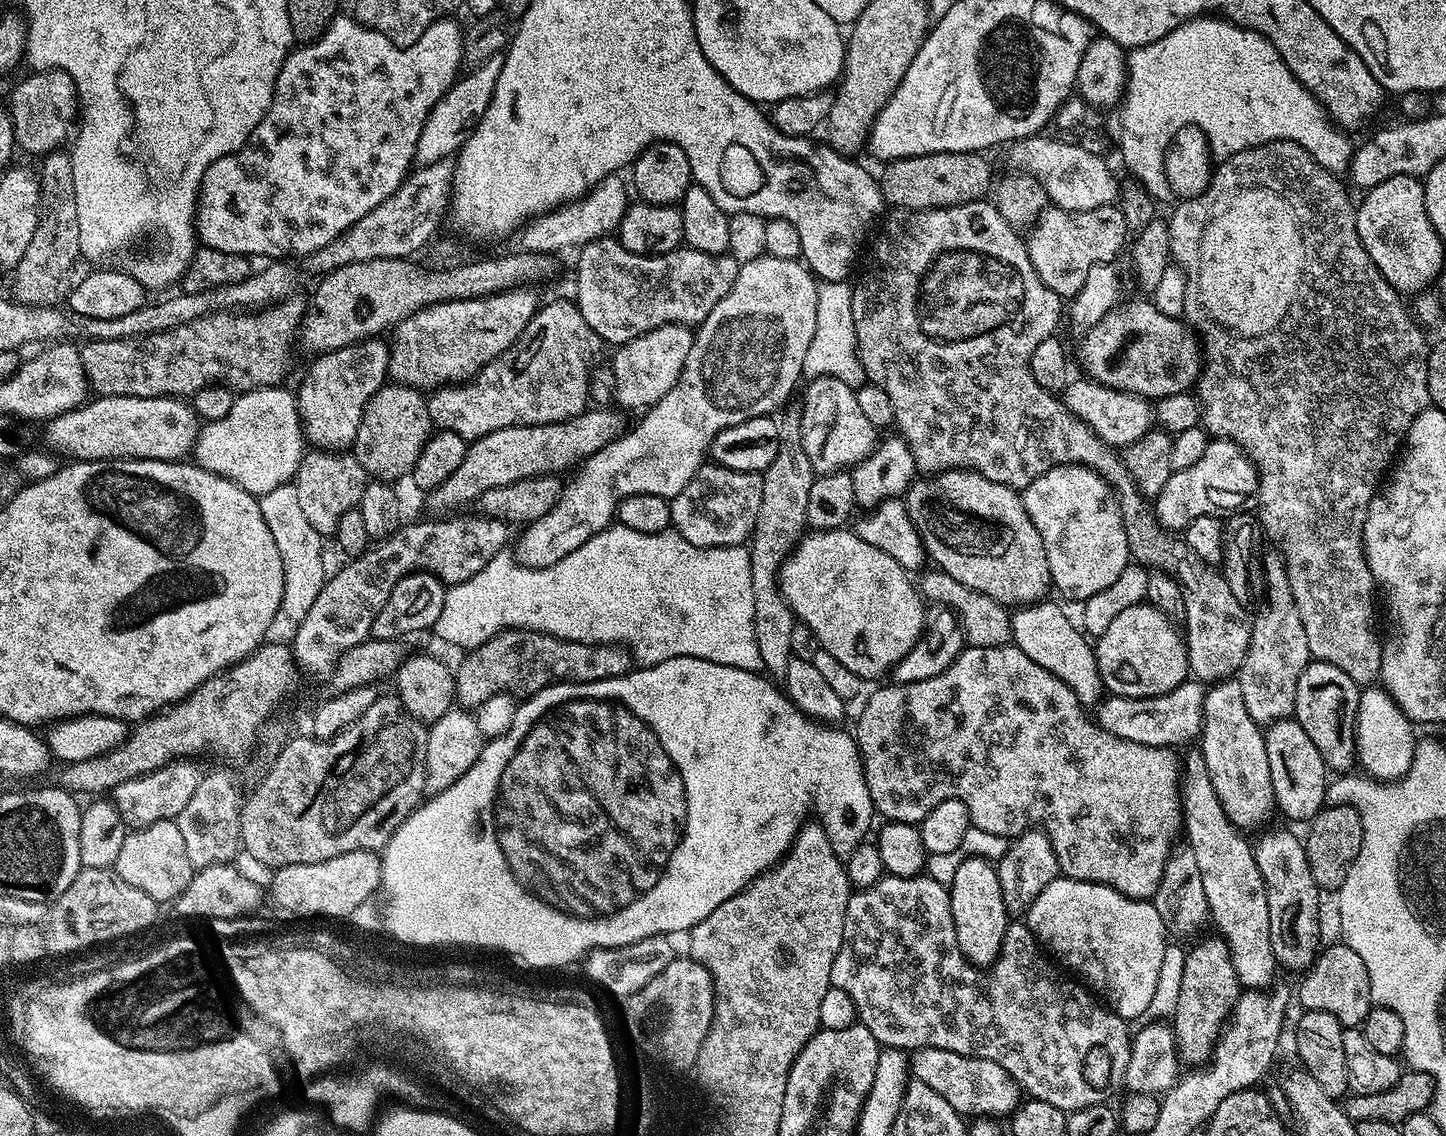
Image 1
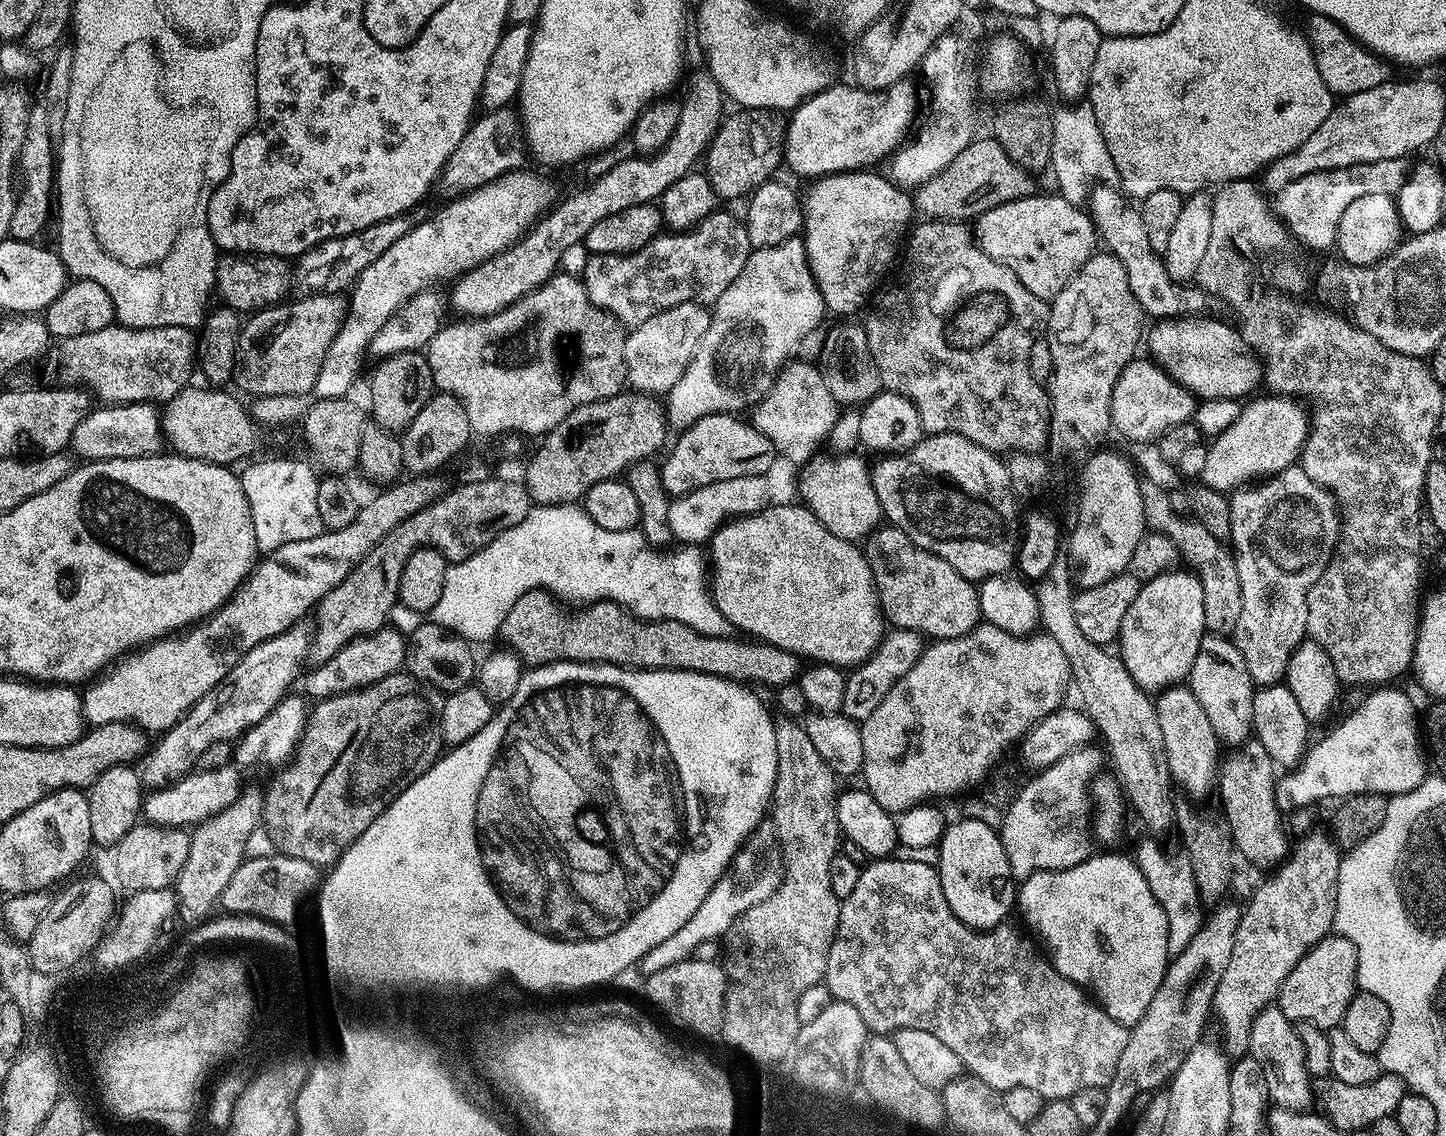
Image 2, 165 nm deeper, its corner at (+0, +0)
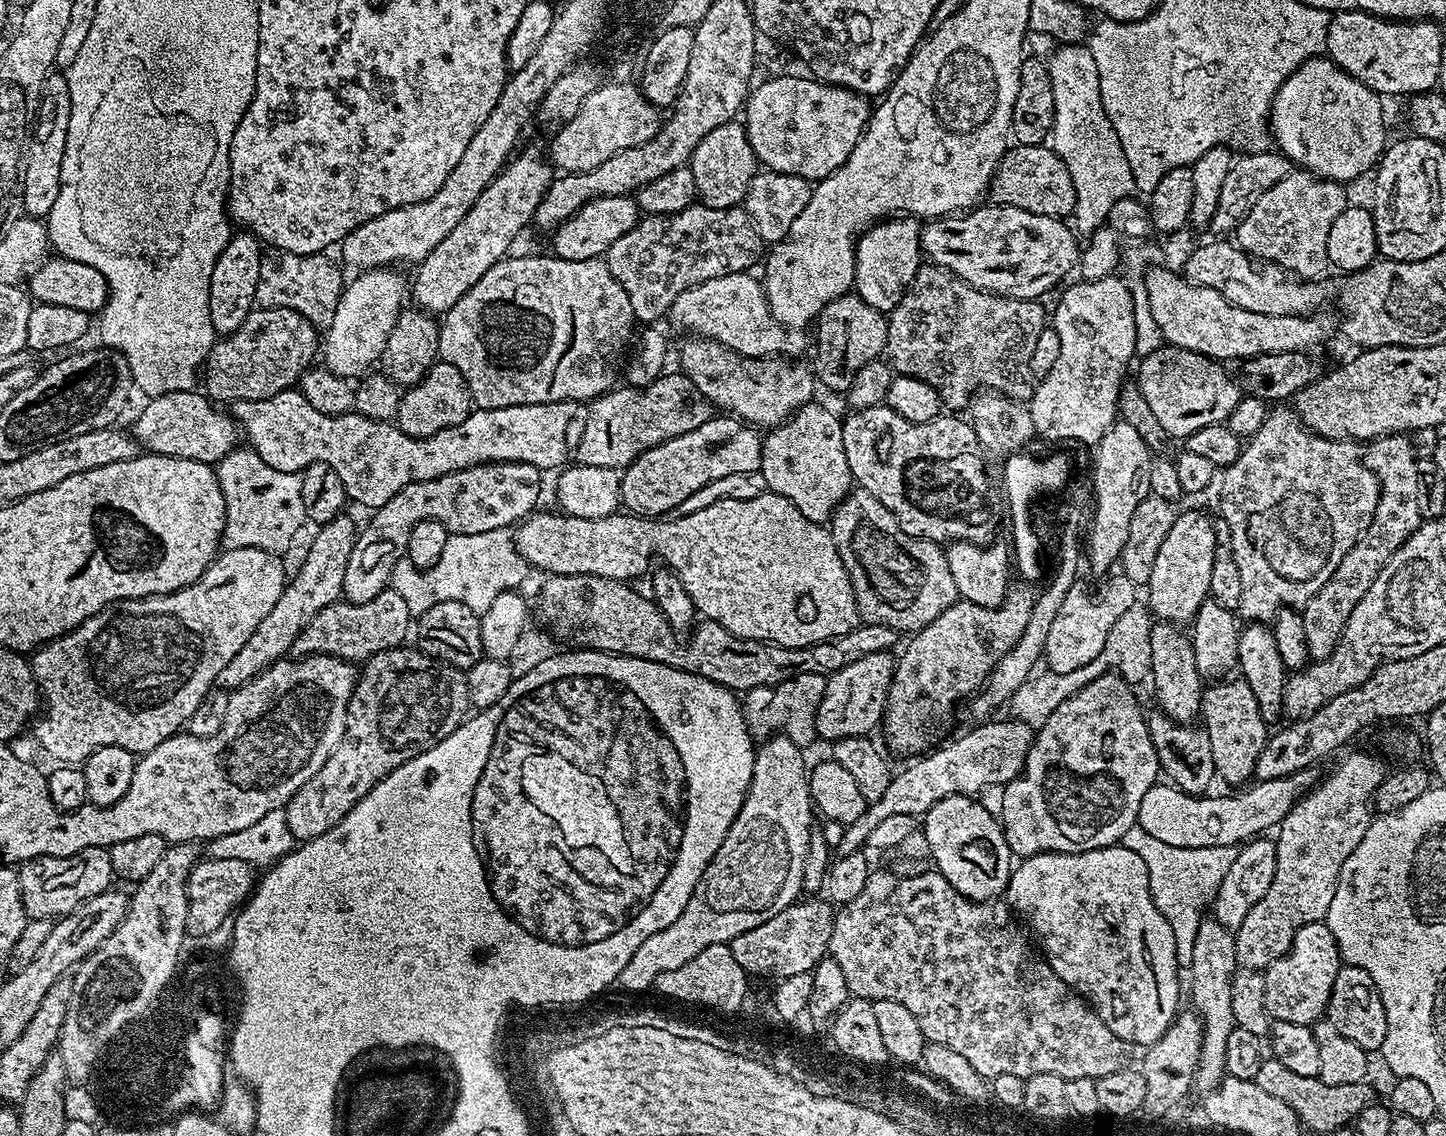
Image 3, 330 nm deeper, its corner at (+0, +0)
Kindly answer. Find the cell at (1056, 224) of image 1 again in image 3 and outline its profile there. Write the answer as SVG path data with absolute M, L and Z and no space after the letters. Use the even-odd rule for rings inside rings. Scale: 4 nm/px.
M985 203L985 208L981 206L973 207L971 210L965 211L963 214L953 215L951 218L932 218L927 221L920 229L920 247L923 255L927 257L931 263L939 264L941 268L949 268L958 278L962 278L967 284L973 284L975 288L980 288L983 292L992 292L995 296L1009 296L1010 298L1018 298L1019 300L1034 300L1043 297L1043 292L1048 292L1068 271L1077 267L1081 245L1076 245L1077 233L1071 227L1067 228L1065 221L1059 216L1043 216L1042 214L1030 214L1030 210L1022 210L1018 206L1006 206L1005 204Z

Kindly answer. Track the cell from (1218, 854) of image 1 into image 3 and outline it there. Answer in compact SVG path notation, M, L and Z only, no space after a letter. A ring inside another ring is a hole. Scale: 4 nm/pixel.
M1167 622L1153 623L1150 630L1150 684L1156 687L1156 700L1159 711L1165 712L1172 720L1186 724L1201 715L1200 699L1204 696L1205 685L1194 662L1192 637L1183 627Z

